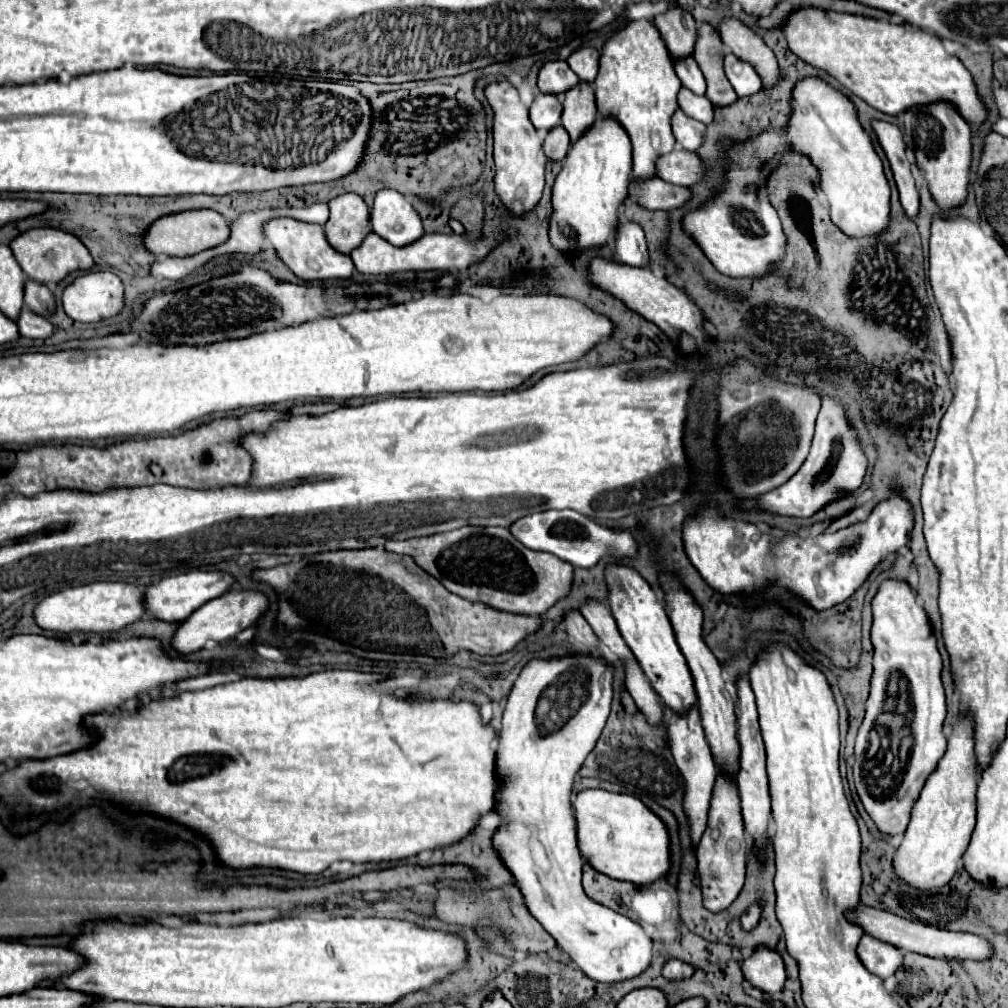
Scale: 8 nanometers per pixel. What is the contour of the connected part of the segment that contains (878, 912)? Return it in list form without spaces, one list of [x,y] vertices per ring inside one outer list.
[[[859,907],[853,911],[845,913],[847,921],[859,925],[867,935],[885,941],[893,947],[897,947],[899,951],[913,951],[919,955],[927,955],[927,957],[937,957],[937,959],[959,959],[959,961],[989,961],[995,955],[993,945],[975,933],[953,933],[953,931],[945,931],[945,929],[937,929],[931,925],[923,925],[923,923],[915,923],[909,919],[903,919],[899,915],[893,915],[889,911],[883,909],[875,909],[875,907]]]

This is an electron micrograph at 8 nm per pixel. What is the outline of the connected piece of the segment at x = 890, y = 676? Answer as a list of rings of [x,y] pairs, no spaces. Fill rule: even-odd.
[[[897,579],[883,581],[873,599],[875,671],[867,713],[855,741],[853,781],[865,811],[877,829],[889,837],[905,833],[911,807],[947,749],[941,731],[947,713],[941,685],[943,665],[931,635],[931,623],[917,603],[915,591]]]

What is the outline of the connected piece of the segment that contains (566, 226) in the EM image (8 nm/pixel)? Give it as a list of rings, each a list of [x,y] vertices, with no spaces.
[[[597,117],[595,123],[569,147],[565,165],[553,185],[553,217],[549,237],[555,249],[575,255],[587,247],[601,247],[615,233],[617,209],[627,197],[632,173],[632,145],[629,135],[613,117]]]

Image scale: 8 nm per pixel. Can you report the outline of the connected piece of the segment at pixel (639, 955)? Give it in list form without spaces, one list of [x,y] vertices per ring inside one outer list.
[[[563,657],[563,659],[551,659],[551,661],[543,661],[543,659],[533,659],[529,661],[519,679],[513,685],[513,691],[509,695],[509,701],[505,705],[503,711],[503,719],[501,719],[501,729],[499,729],[499,747],[497,747],[497,759],[495,759],[495,777],[497,777],[497,791],[495,791],[495,811],[501,817],[501,825],[497,827],[495,835],[493,835],[493,849],[497,851],[497,857],[501,859],[501,863],[509,869],[509,873],[513,875],[515,885],[519,887],[523,901],[529,909],[529,913],[543,925],[543,929],[557,941],[557,945],[571,957],[571,961],[591,979],[601,981],[601,983],[613,983],[613,981],[621,981],[621,979],[631,979],[637,977],[639,973],[643,973],[643,969],[647,969],[651,965],[651,959],[655,955],[653,943],[647,937],[647,933],[641,929],[641,925],[633,923],[631,919],[615,913],[613,909],[595,903],[593,899],[589,899],[581,887],[581,867],[583,867],[583,859],[581,853],[577,849],[577,831],[575,831],[575,817],[571,811],[571,783],[573,777],[577,775],[579,767],[583,765],[587,753],[593,749],[593,745],[597,743],[597,737],[601,735],[601,729],[605,727],[605,721],[609,717],[609,709],[611,709],[611,699],[613,699],[613,669],[607,665],[605,659],[597,659],[597,657]]]

